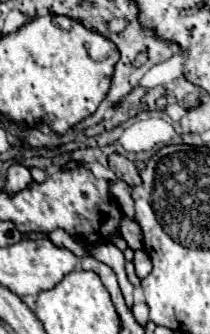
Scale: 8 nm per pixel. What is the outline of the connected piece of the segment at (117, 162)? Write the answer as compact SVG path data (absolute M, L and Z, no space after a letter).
M112 154L108 160L110 160L110 168L112 168L112 172L116 174L116 178L124 180L130 188L142 184L140 174L138 174L134 162L130 162L128 158L124 158L124 156L120 156L120 154Z

